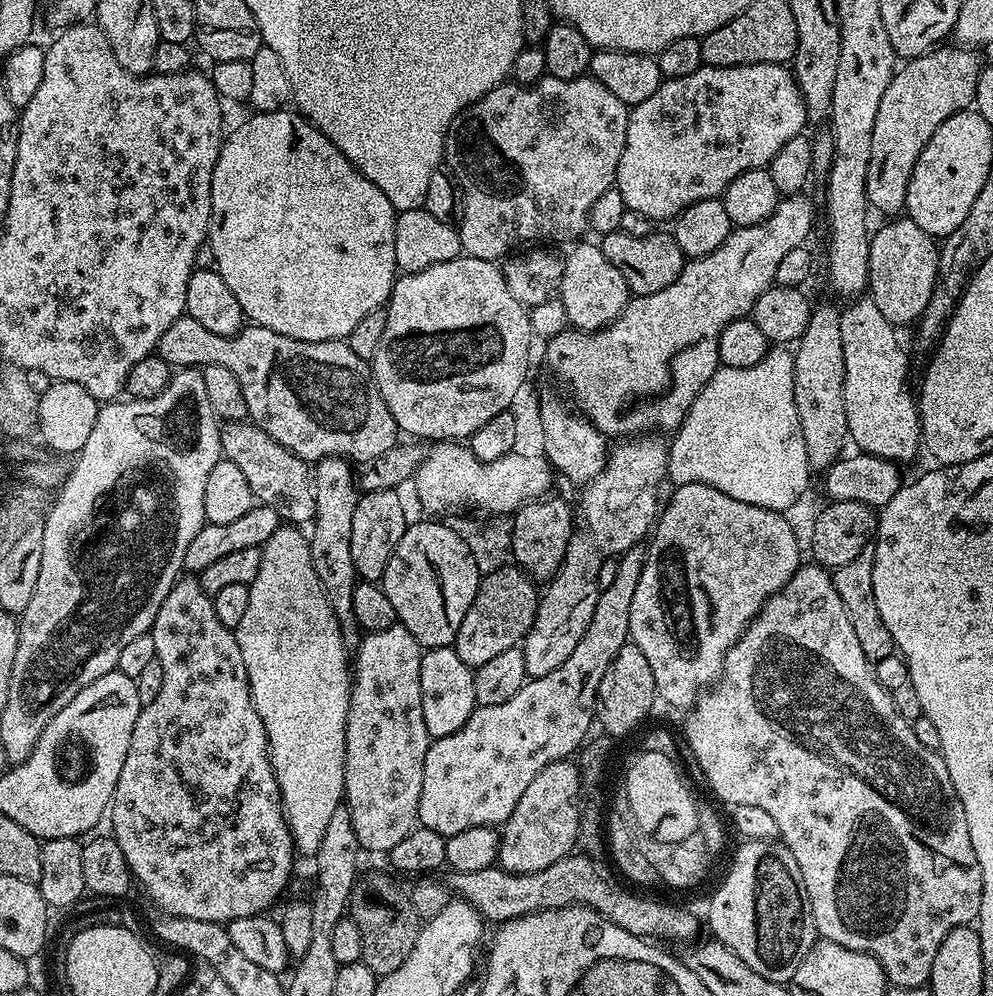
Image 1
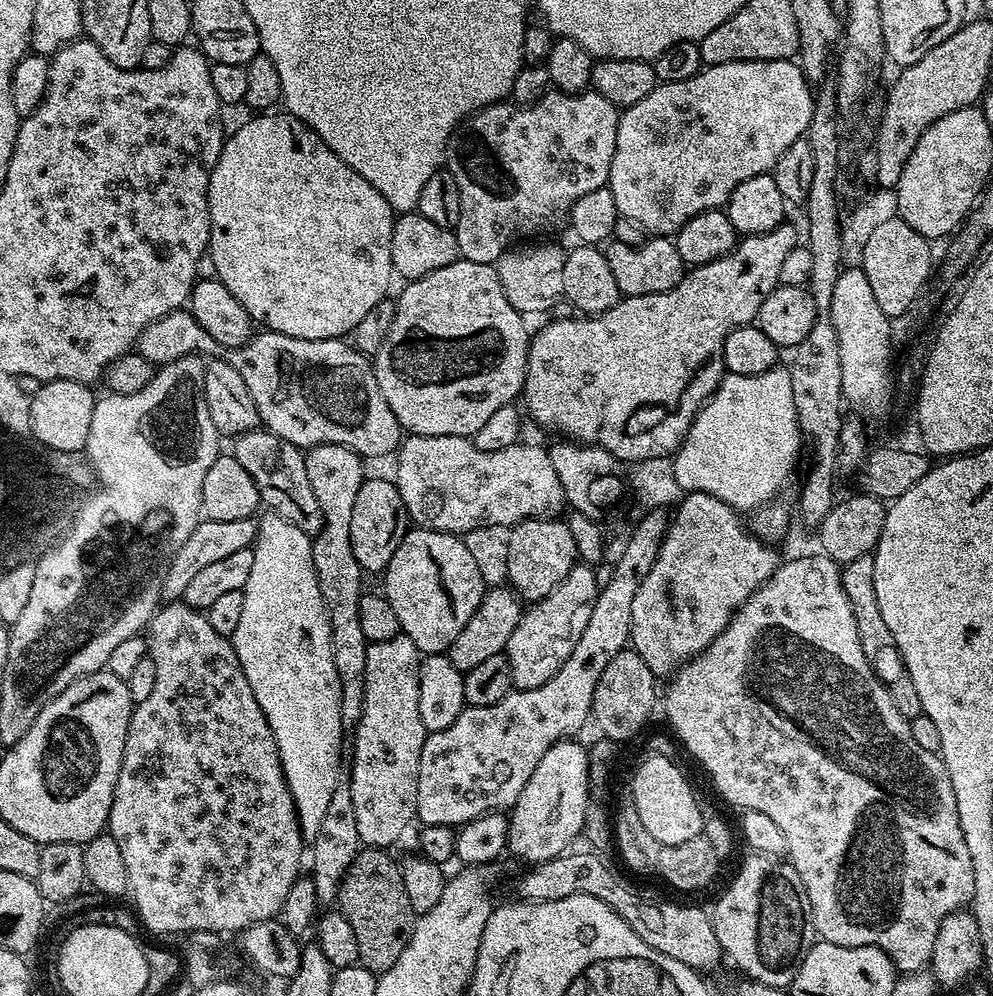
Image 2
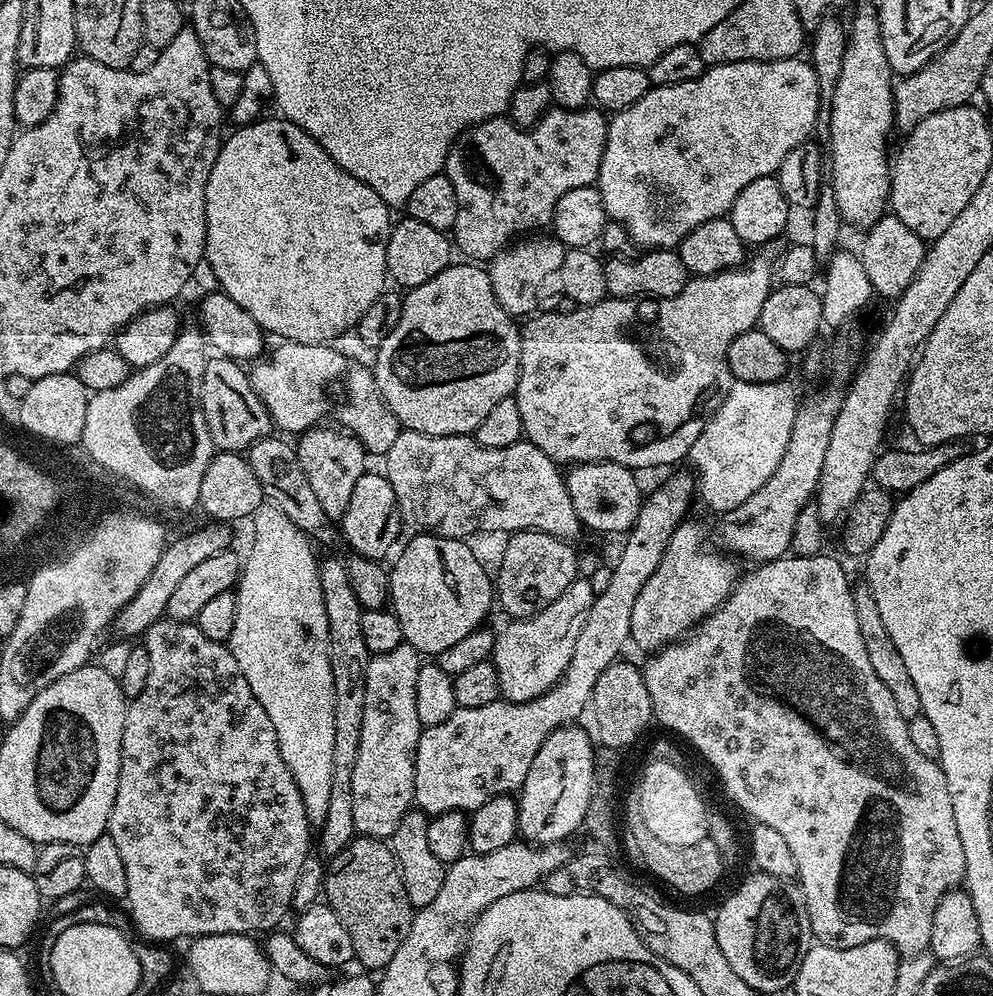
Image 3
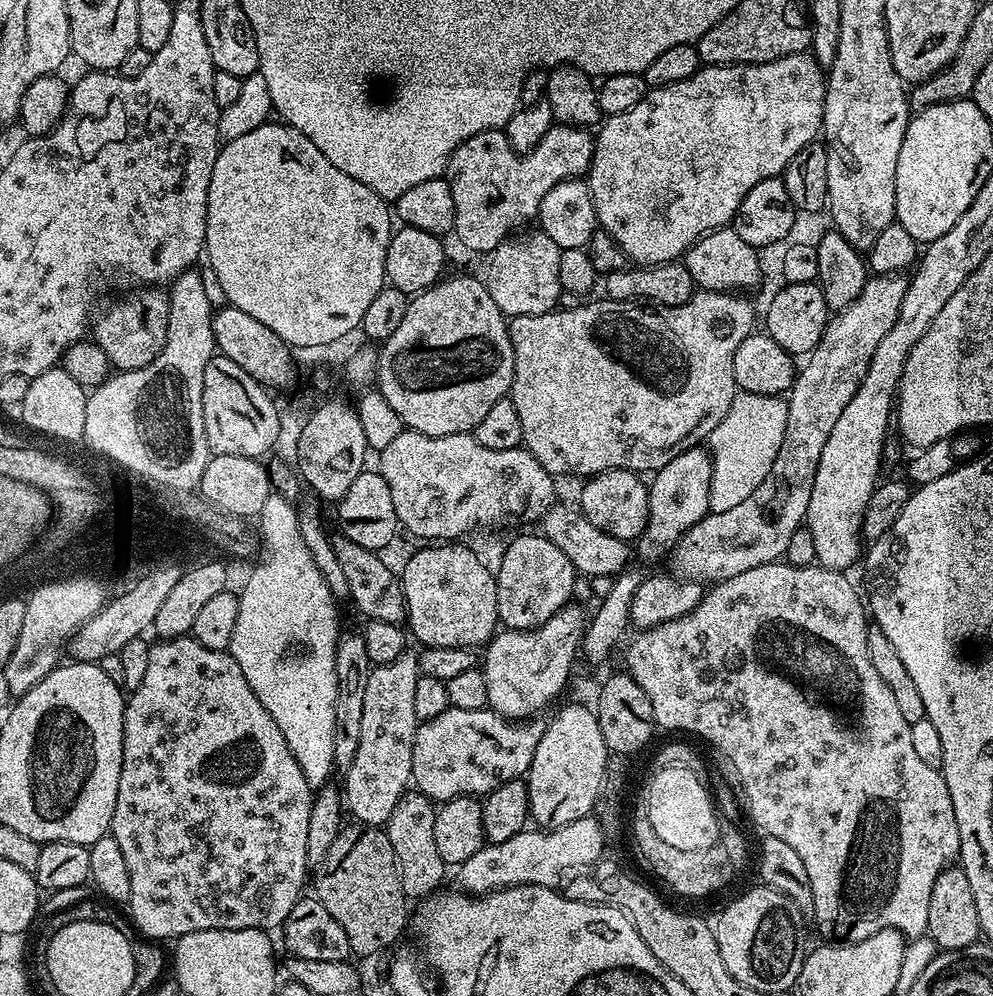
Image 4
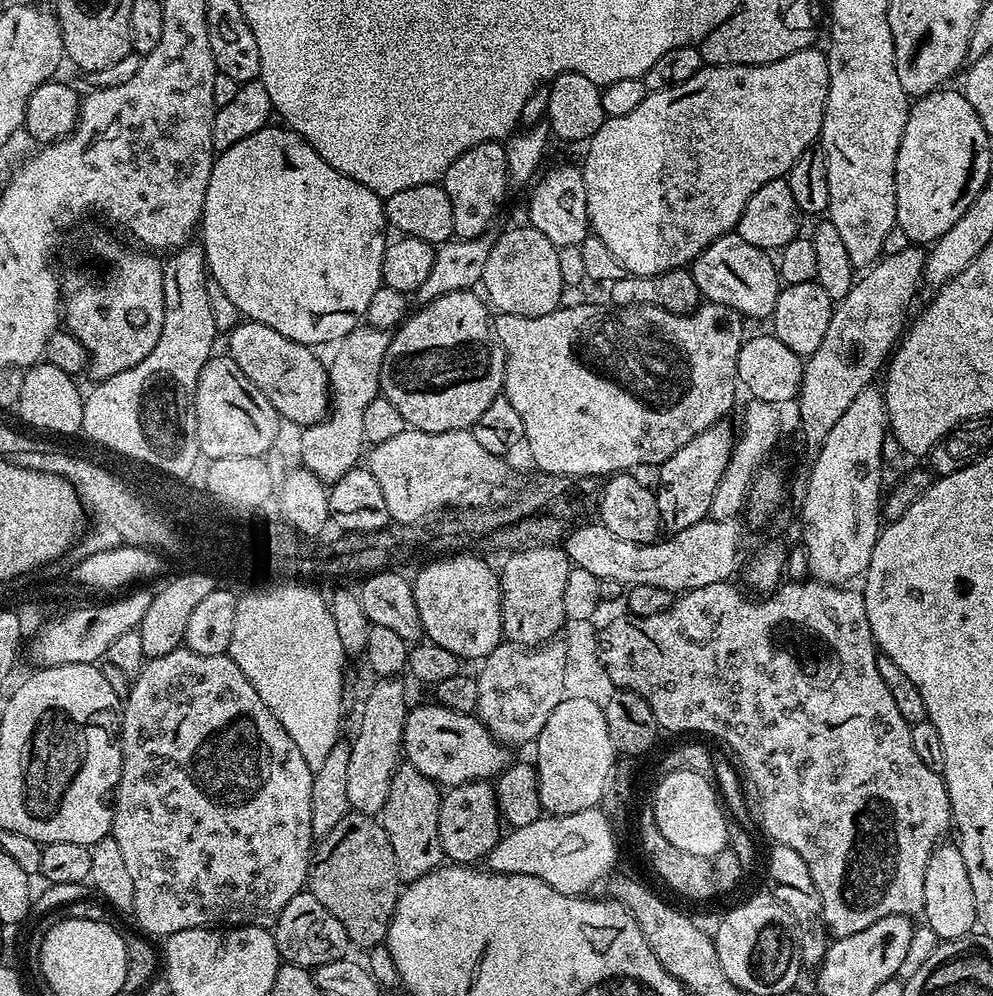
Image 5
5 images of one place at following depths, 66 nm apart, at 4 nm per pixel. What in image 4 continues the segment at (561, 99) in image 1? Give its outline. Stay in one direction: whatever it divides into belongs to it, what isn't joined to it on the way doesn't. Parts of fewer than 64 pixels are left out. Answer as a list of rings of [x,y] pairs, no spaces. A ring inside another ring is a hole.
[[[553,123],[552,128],[546,130],[534,150],[523,154],[514,150],[508,141],[507,131],[498,128],[474,134],[474,138],[466,138],[462,146],[452,151],[446,173],[450,195],[454,197],[454,236],[460,239],[462,247],[472,252],[491,254],[505,239],[523,229],[527,220],[535,221],[539,217],[542,198],[546,198],[546,194],[558,186],[558,182],[575,180],[587,173],[595,145],[596,141],[589,129],[572,128],[568,124],[558,123]]]

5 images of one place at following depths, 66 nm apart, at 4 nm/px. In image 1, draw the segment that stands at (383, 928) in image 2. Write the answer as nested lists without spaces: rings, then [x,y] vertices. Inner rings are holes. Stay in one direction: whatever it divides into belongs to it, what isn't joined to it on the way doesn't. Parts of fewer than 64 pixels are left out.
[[[384,872],[364,874],[356,880],[351,894],[350,919],[358,926],[358,934],[362,934],[362,962],[370,966],[378,978],[396,972],[398,966],[410,958],[410,950],[414,950],[422,927],[422,917],[414,910],[411,895],[405,889],[403,892]]]

